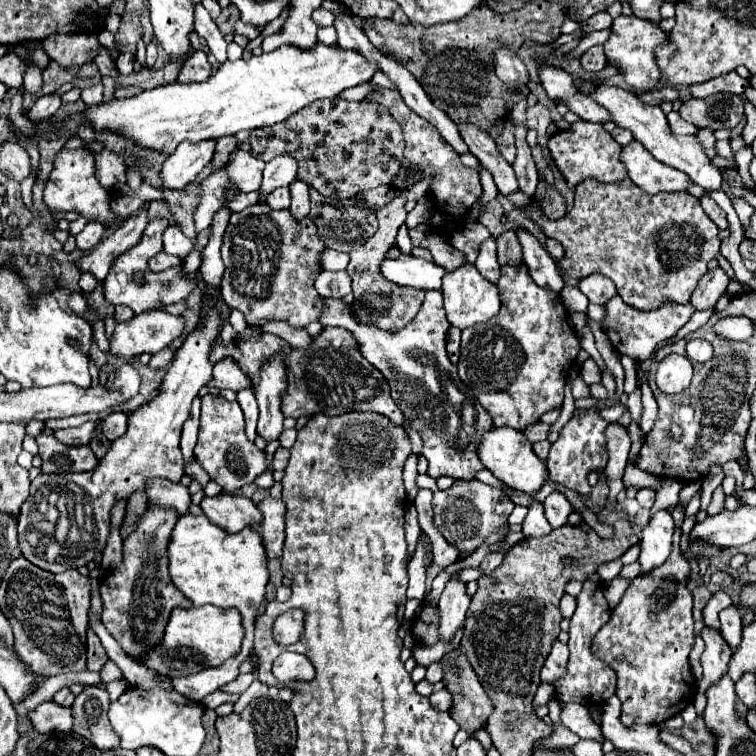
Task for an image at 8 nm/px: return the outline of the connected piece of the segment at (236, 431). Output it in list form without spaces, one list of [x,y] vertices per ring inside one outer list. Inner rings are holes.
[[[206,394],[202,396],[202,414],[200,414],[200,434],[196,444],[196,462],[218,482],[224,492],[234,492],[244,484],[252,484],[268,466],[266,450],[260,450],[254,442],[248,442],[246,422],[238,402],[228,402],[222,396]]]

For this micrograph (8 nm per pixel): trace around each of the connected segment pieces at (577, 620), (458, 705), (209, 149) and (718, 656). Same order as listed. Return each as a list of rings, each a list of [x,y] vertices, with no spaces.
[[[586,580],[584,582],[584,588],[582,592],[578,594],[578,606],[576,606],[576,612],[570,620],[570,640],[568,640],[568,648],[570,648],[570,662],[568,662],[568,672],[558,680],[554,682],[554,688],[556,688],[556,698],[560,702],[578,702],[578,704],[584,704],[586,708],[592,708],[592,706],[600,706],[604,704],[616,690],[616,674],[614,670],[596,660],[590,652],[590,642],[592,638],[596,636],[596,632],[608,622],[610,618],[610,608],[608,608],[608,602],[604,598],[604,592],[598,584]]]
[[[460,658],[460,666],[464,666],[460,676],[454,676],[452,672],[444,670],[444,684],[454,694],[454,704],[450,708],[452,718],[460,724],[460,728],[468,730],[472,736],[476,728],[486,724],[486,718],[492,710],[492,702],[480,686],[466,658]]]
[[[182,142],[172,156],[166,158],[162,170],[160,170],[160,180],[162,186],[168,190],[182,190],[188,182],[196,178],[200,170],[204,170],[206,164],[210,164],[212,154],[214,154],[216,142]]]
[[[710,626],[702,628],[702,640],[706,642],[706,650],[700,660],[704,668],[704,676],[698,680],[698,690],[706,692],[708,686],[712,686],[728,670],[732,648],[728,646],[720,630],[714,630]]]

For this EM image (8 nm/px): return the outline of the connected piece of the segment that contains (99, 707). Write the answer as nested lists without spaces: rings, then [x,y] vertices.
[[[84,684],[82,692],[74,700],[74,732],[86,734],[86,738],[100,750],[118,748],[118,736],[108,720],[108,692],[98,686]]]

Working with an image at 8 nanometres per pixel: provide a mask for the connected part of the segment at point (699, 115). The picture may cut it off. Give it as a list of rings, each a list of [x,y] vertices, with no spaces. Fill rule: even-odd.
[[[722,92],[722,94],[702,98],[702,100],[690,98],[688,102],[682,102],[678,114],[686,122],[694,124],[696,128],[712,128],[712,130],[728,128],[728,130],[732,130],[740,122],[744,110],[742,110],[740,96]]]

